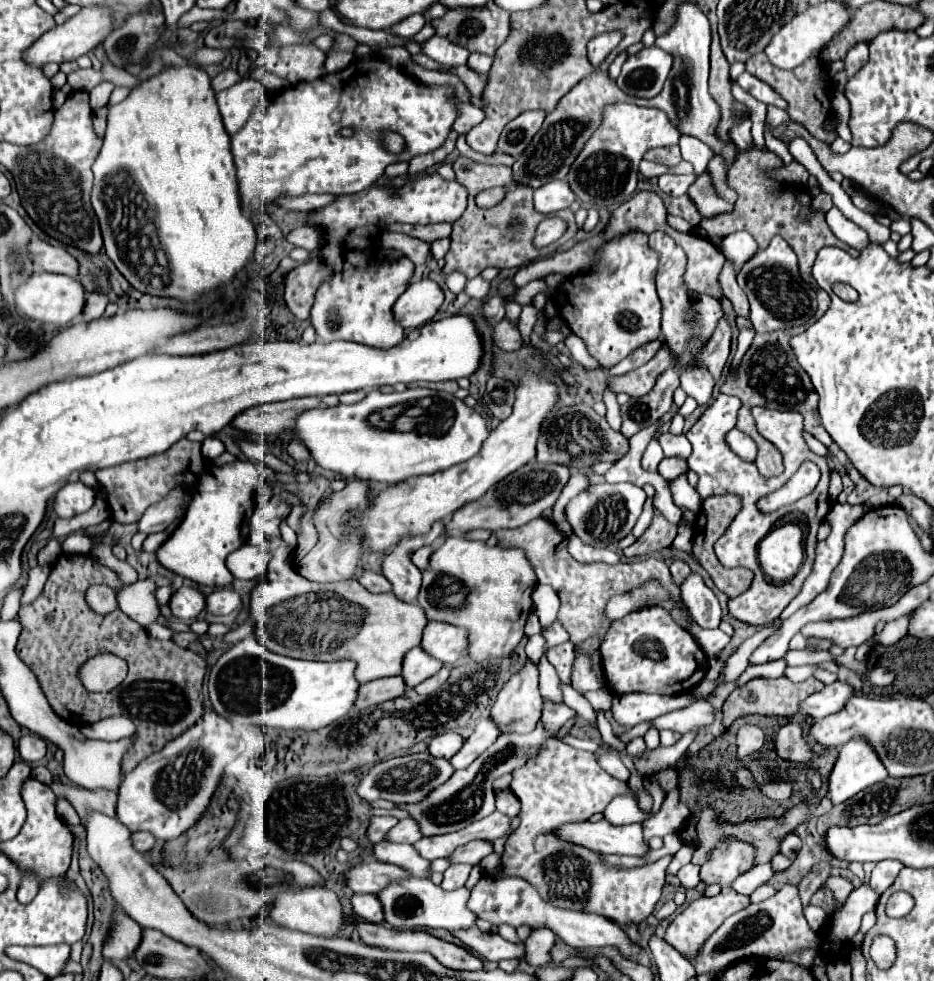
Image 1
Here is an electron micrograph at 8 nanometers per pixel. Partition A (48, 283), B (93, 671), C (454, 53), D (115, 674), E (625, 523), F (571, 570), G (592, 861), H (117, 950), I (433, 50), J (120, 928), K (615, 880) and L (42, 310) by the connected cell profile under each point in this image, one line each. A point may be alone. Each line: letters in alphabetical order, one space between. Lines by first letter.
A L
B D
C I
E
F
G K
H J

